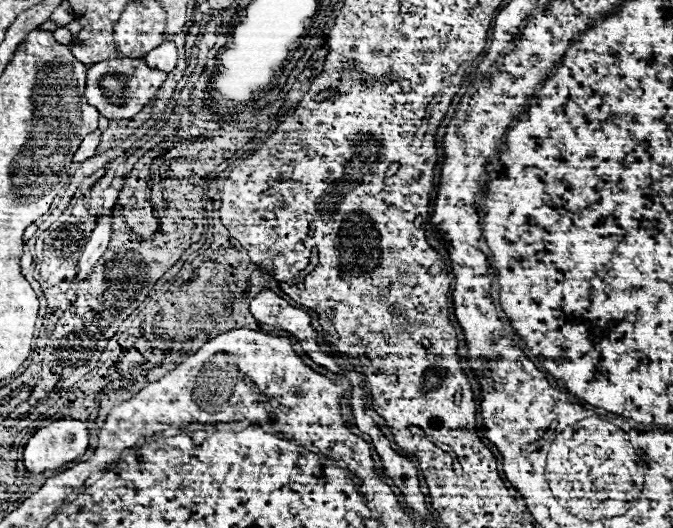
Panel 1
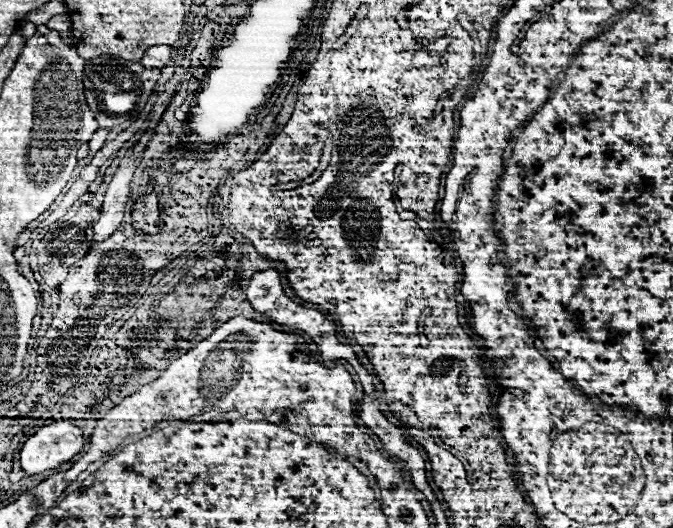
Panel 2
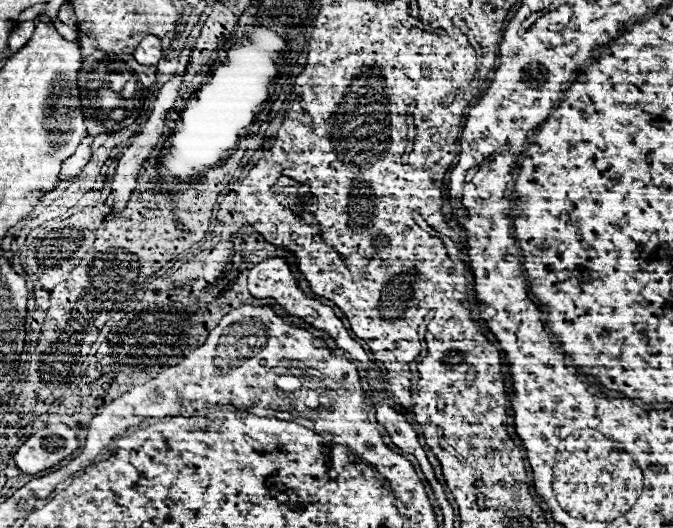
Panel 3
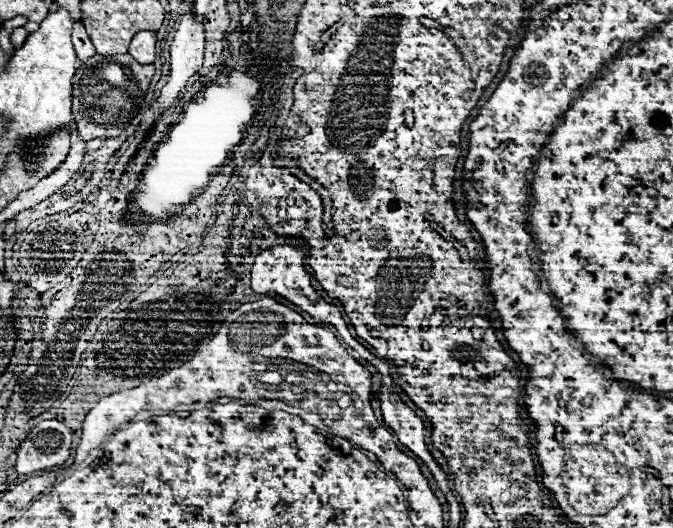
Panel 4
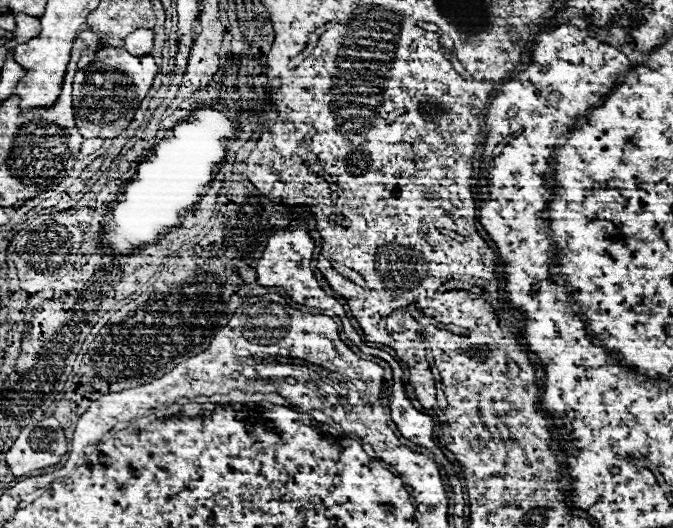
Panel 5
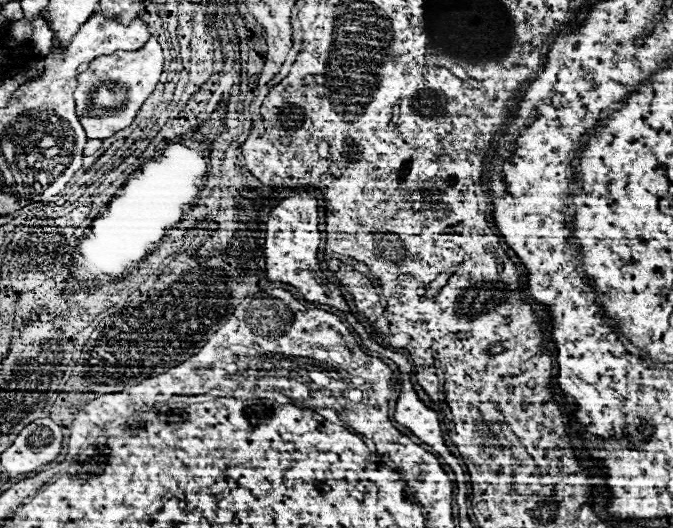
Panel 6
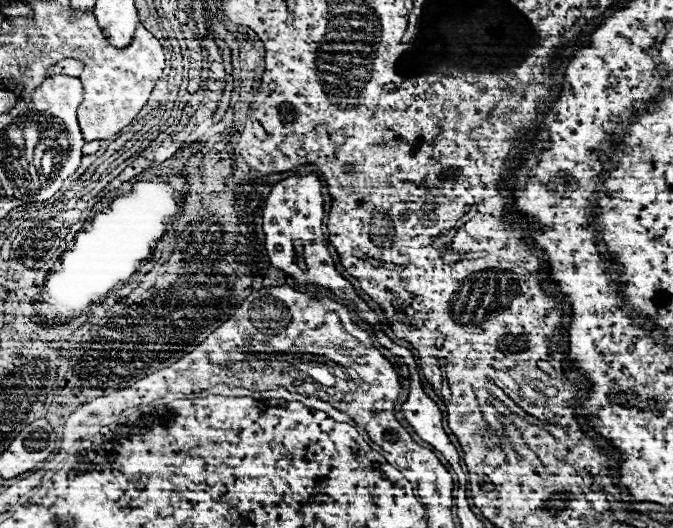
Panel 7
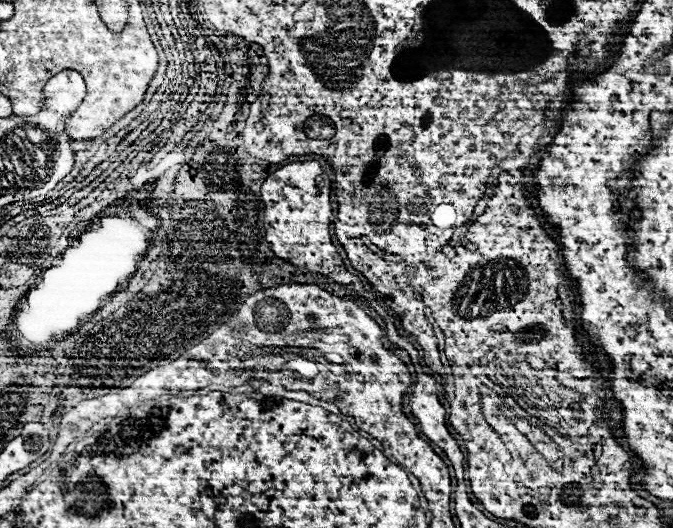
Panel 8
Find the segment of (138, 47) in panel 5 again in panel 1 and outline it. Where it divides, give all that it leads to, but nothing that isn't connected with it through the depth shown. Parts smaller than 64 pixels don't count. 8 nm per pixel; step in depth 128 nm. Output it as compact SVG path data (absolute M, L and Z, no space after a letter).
M164 42L158 48L150 50L144 56L144 60L146 60L146 64L150 68L156 68L156 70L162 70L162 72L172 72L176 68L176 64L178 64L176 44L174 42Z

